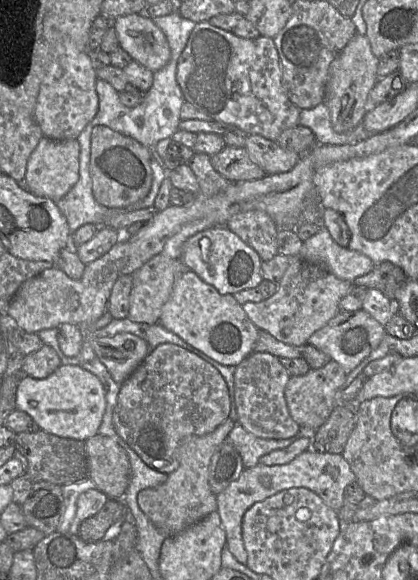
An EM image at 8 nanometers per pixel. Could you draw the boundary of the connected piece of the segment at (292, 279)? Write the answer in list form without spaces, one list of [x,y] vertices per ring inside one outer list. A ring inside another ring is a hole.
[[[292,256],[277,291],[261,302],[242,305],[250,321],[259,331],[265,331],[278,341],[294,346],[307,344],[309,337],[324,327],[340,311],[339,302],[353,287],[353,282],[342,280],[324,268]]]

